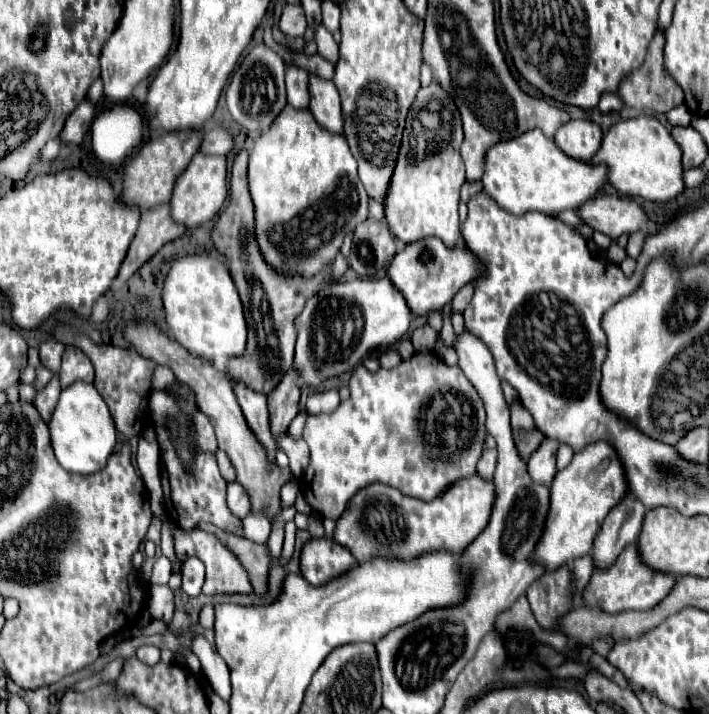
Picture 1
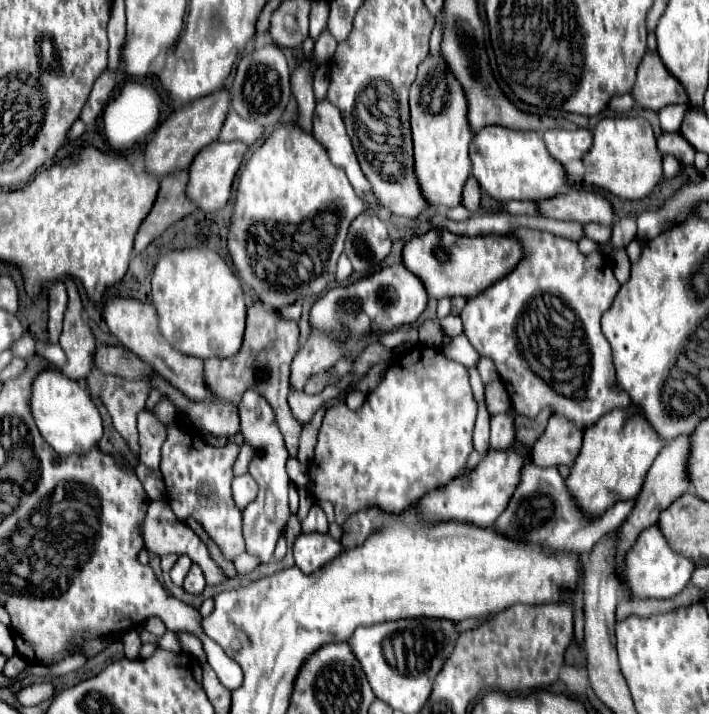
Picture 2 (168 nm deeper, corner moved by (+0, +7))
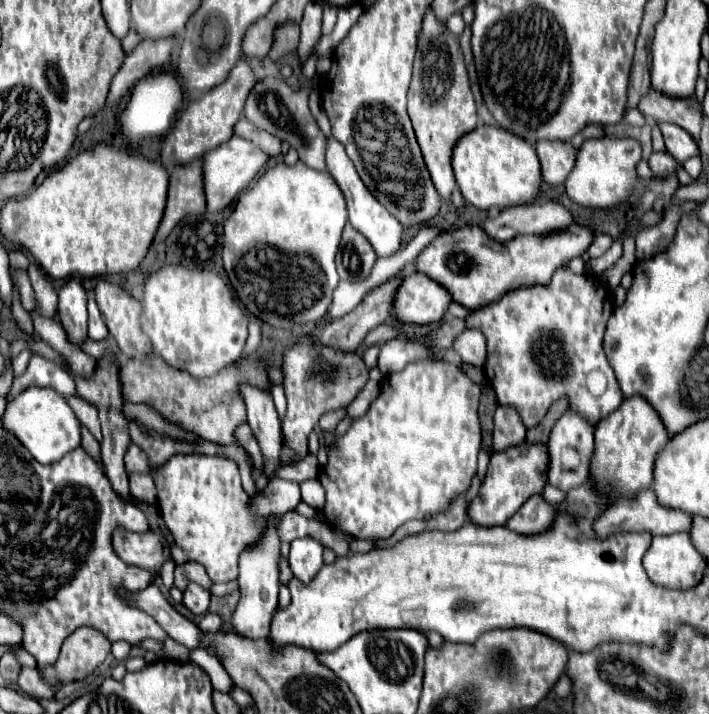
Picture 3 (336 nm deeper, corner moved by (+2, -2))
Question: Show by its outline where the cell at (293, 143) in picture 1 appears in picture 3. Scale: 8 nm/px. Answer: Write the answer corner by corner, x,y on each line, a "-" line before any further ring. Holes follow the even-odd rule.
300,162
296,166
276,164
268,168
258,182
240,194
232,214
224,222
224,270
234,286
238,300
264,324
274,328
294,328
312,320
320,320
330,304
332,292
338,286
338,272
334,266
336,248
340,244
342,228
348,220
346,204
340,188
324,172
316,172

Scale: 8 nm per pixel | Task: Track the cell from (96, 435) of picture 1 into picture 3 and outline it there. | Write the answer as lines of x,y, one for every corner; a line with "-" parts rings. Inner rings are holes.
30,386
16,398
8,400
6,412
2,414
2,428
18,438
18,442
34,456
40,464
58,462
70,450
80,446
80,422
66,400
52,388

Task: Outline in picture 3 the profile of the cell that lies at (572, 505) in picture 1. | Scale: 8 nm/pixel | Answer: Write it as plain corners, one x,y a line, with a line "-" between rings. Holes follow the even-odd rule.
642,396
626,398
616,412
612,412
610,416
606,416
596,424
596,450
590,464
590,478
596,484
596,490
606,496
610,494
610,498
614,500
620,500
620,498
632,498
636,492
650,488
654,478
654,458
668,444
668,440
670,436
666,432
666,426
662,424
652,404
648,404
648,400

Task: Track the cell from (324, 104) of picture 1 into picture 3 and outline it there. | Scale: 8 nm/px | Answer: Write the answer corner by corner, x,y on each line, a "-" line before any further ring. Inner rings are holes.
330,138
328,140
328,170
332,174
332,178
336,180
336,184
340,186
344,200
346,200
346,210
348,210
348,220
352,224
354,230
358,230
362,236
366,236
366,240
372,244
376,256
394,256
400,250
400,242
402,242
402,226
400,222
368,192
368,188
364,188
364,182
360,180
354,164
348,160
344,146

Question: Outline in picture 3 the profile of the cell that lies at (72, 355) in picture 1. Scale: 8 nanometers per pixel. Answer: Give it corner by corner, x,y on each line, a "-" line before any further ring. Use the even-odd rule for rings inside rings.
70,278
60,290
58,290
58,316
60,322
72,340
72,344
80,344
86,338
86,292
78,278

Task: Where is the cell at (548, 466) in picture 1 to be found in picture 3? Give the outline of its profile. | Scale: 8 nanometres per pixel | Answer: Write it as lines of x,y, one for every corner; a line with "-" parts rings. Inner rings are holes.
566,410
564,416
552,428
548,450
550,450
548,484
556,486
562,492
568,492
570,488
584,484
590,476
590,458
594,452
594,426
582,414
574,410

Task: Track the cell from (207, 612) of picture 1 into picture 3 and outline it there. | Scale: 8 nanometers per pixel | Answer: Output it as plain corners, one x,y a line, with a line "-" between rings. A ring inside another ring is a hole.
204,614
204,618
200,620
200,630
202,632
218,632
222,628
222,618
218,614

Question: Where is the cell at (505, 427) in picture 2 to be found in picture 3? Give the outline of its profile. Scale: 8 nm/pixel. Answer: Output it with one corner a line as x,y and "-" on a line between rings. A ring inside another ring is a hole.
498,406
494,412
494,448
502,452
504,448
516,446
526,438
526,426
522,424
520,416
510,406

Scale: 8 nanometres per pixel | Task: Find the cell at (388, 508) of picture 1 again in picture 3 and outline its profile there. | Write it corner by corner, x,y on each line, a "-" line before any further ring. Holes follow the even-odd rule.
522,442
502,452
494,452
490,456
488,474
480,486
478,496
468,508
468,518
480,526
504,526
510,516
518,512
518,508
534,494
542,494
548,482
548,448
546,444
530,444

